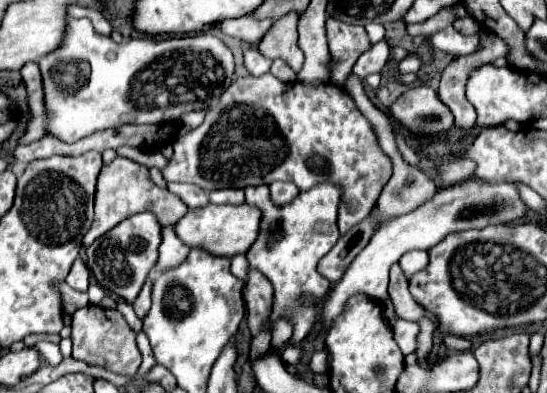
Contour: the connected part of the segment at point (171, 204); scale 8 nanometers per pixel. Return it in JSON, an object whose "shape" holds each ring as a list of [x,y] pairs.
{"shape":[[[117,156],[109,166],[105,166],[97,178],[97,192],[95,192],[95,220],[91,230],[83,238],[83,246],[91,246],[99,236],[107,234],[111,228],[115,228],[125,218],[137,214],[137,212],[153,212],[161,226],[175,226],[179,218],[187,214],[187,206],[171,194],[167,188],[159,188],[151,182],[149,170],[129,158]]]}

